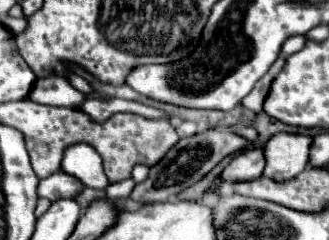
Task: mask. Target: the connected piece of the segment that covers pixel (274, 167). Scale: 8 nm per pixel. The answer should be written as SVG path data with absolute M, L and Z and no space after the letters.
M274 134L266 146L266 170L264 176L284 182L298 176L308 166L312 136L306 134Z

